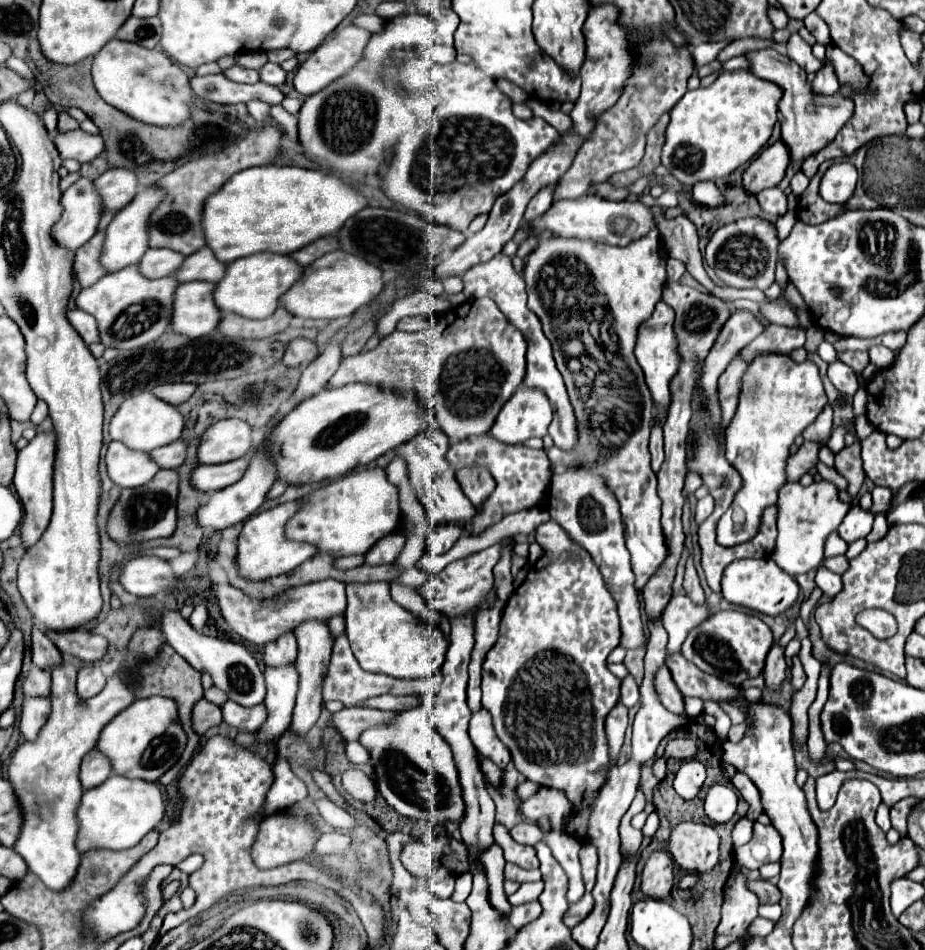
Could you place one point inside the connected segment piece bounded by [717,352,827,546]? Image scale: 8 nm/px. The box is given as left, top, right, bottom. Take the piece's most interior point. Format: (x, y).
(780, 398)

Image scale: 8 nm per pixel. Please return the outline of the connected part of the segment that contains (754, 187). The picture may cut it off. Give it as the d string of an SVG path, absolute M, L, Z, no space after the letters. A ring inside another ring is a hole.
M783 140L767 146L759 156L751 162L751 166L743 174L743 186L749 192L761 192L765 188L777 186L789 168L789 148L785 148Z

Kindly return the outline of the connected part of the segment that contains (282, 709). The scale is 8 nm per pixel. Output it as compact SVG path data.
M295 664L265 670L267 718L257 730L257 744L269 744L279 738L291 726L291 714L297 694L297 670Z

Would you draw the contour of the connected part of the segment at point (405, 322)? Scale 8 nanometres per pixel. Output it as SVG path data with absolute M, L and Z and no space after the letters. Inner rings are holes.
M409 316L409 318L403 318L397 322L397 330L403 330L403 332L417 332L423 328L425 328L423 316Z

